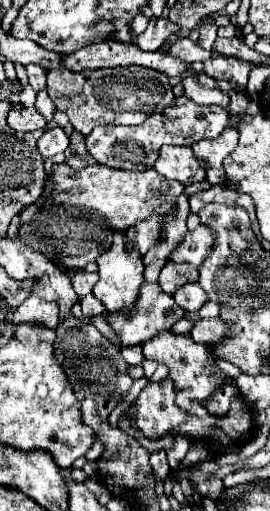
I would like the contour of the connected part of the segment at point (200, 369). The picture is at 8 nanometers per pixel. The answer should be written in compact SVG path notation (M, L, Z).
M161 331L159 335L155 335L153 339L143 343L143 355L145 359L153 359L157 363L165 363L169 365L169 377L173 379L173 383L177 383L177 405L181 405L185 411L189 411L189 415L197 417L195 421L199 423L199 419L207 417L205 407L201 407L201 403L205 403L205 399L209 399L209 395L213 395L213 387L217 387L217 383L221 383L221 369L213 363L213 355L209 351L199 355L199 343L195 343L189 335L175 335L171 331Z

